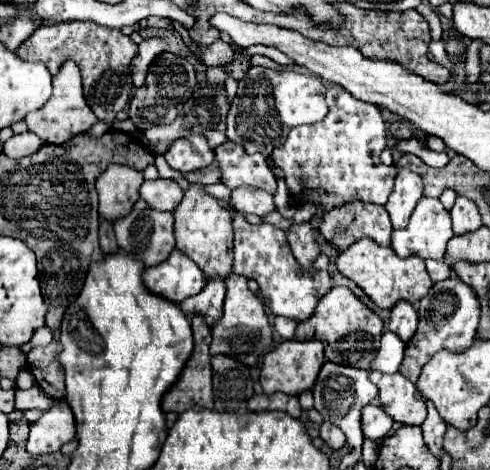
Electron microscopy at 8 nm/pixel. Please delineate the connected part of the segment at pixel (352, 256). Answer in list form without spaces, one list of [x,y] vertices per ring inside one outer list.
[[[362,238],[346,248],[336,258],[336,268],[342,276],[356,282],[356,286],[360,286],[364,294],[380,308],[392,308],[400,300],[416,304],[420,298],[424,298],[424,294],[428,294],[434,284],[426,272],[422,258],[398,258],[392,248],[382,248],[370,238]]]

